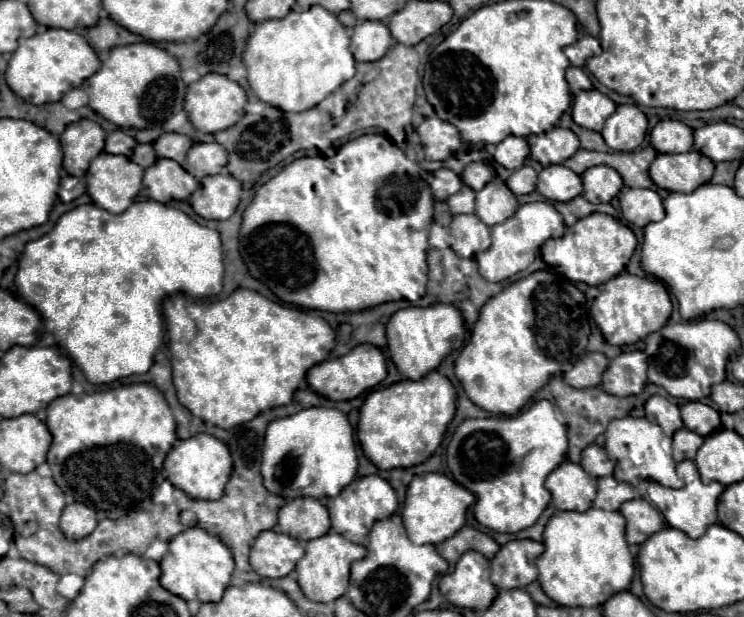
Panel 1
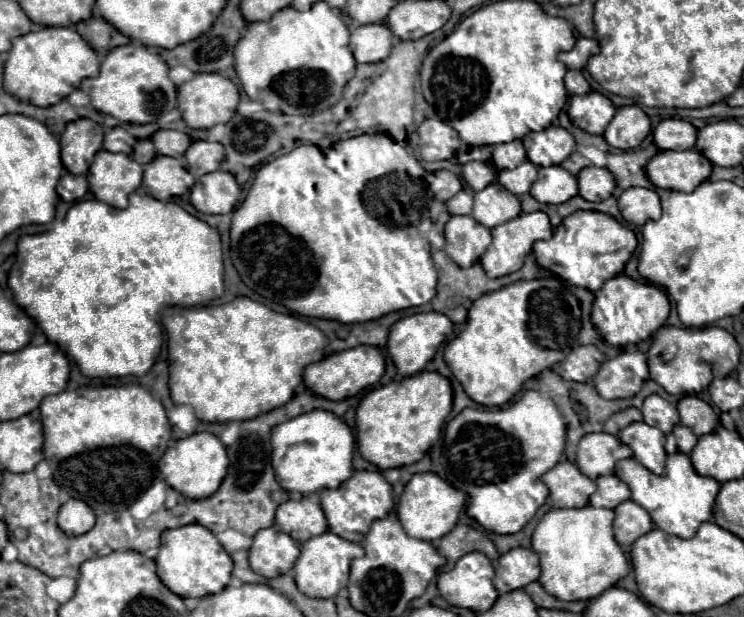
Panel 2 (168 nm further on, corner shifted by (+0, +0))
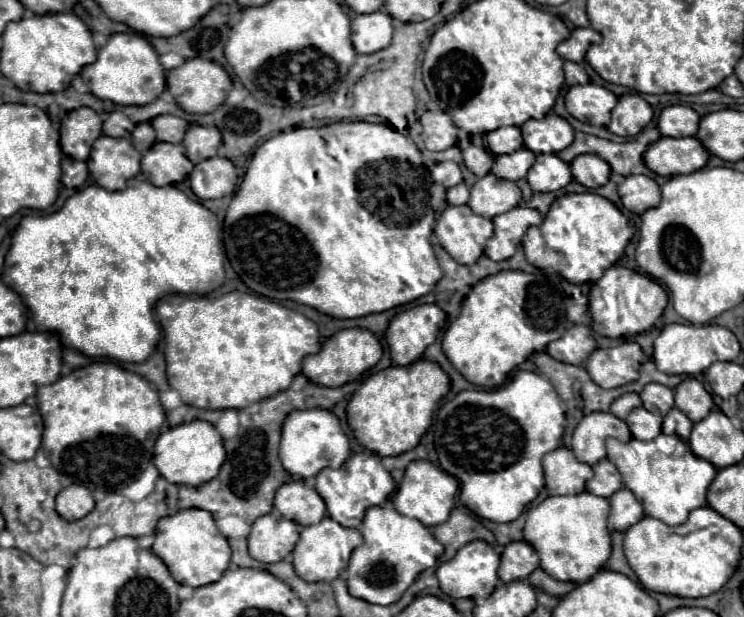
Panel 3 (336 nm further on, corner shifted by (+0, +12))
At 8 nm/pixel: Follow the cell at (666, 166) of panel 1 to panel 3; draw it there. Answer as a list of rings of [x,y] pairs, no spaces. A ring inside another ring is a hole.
[[[662,136],[644,152],[646,166],[658,176],[692,174],[706,166],[708,150],[698,138],[668,138]]]

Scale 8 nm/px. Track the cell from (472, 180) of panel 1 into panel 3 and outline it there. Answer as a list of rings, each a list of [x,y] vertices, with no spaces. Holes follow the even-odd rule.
[[[470,146],[464,150],[464,164],[470,172],[474,172],[476,176],[486,176],[494,164],[494,156],[486,150],[486,148],[480,148],[480,146]]]

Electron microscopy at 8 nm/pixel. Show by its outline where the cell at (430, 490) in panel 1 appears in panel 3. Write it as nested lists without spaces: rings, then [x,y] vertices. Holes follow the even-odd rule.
[[[414,460],[408,464],[406,474],[398,486],[398,492],[394,496],[394,508],[408,516],[420,520],[424,526],[436,526],[448,520],[450,510],[454,506],[454,496],[458,492],[458,480],[454,476],[448,476],[442,468],[434,466],[428,460]]]

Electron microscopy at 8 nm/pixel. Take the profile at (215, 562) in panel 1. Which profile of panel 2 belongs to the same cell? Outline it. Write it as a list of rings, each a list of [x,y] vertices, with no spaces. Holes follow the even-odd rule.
[[[188,524],[182,528],[166,530],[162,534],[156,566],[156,574],[168,590],[182,598],[204,598],[208,594],[218,594],[228,586],[234,562],[208,528],[200,524]]]

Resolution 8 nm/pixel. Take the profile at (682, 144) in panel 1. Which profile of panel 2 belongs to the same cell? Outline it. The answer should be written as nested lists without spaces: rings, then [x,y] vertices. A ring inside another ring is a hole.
[[[682,118],[662,120],[654,130],[654,144],[660,150],[688,150],[696,144],[696,128]]]

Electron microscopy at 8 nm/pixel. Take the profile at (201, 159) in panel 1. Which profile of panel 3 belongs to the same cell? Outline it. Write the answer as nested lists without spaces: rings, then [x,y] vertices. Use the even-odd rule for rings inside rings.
[[[192,124],[182,140],[182,144],[186,146],[186,156],[194,164],[216,156],[220,142],[222,142],[220,130],[216,126],[200,126],[200,124]]]

